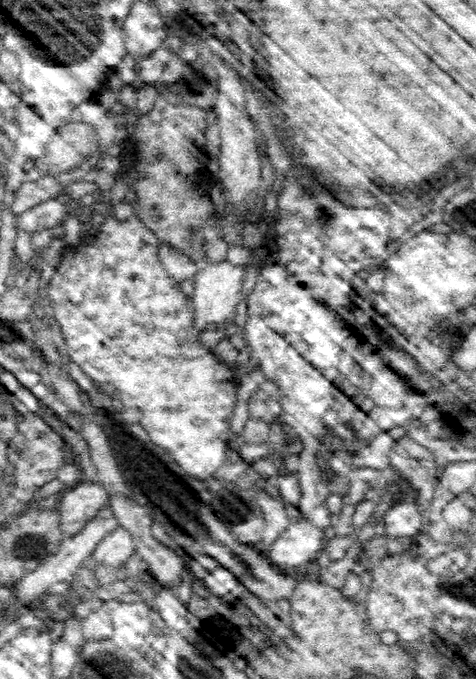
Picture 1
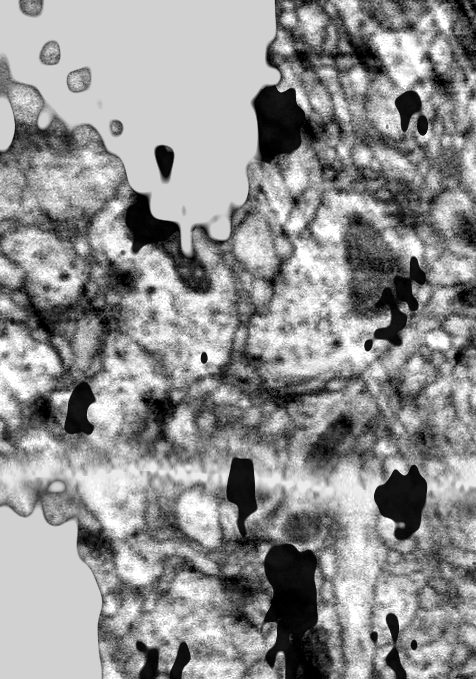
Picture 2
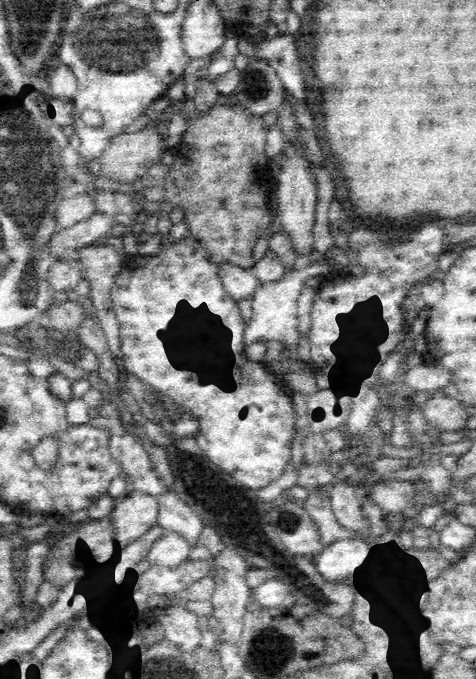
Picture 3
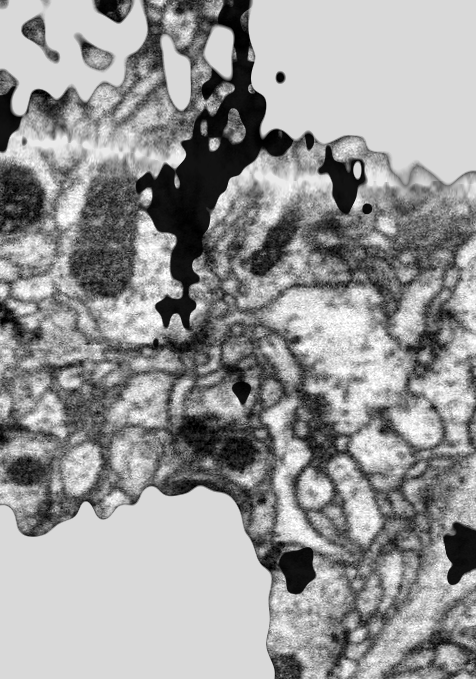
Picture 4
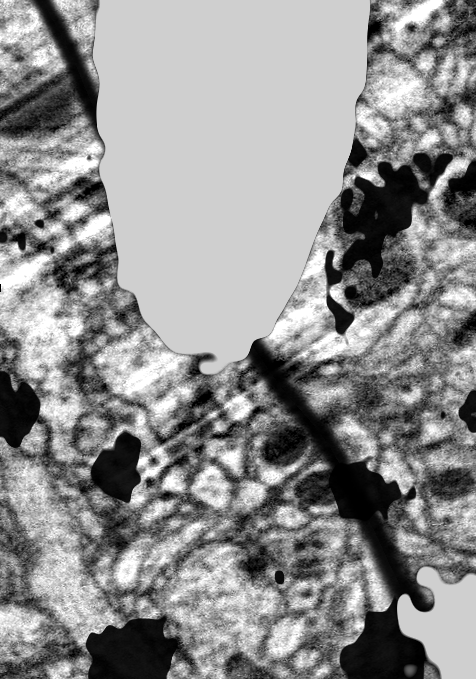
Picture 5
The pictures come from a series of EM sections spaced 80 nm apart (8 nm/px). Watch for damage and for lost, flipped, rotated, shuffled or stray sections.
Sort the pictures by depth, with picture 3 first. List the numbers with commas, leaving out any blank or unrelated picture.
3, 1, 2, 5, 4

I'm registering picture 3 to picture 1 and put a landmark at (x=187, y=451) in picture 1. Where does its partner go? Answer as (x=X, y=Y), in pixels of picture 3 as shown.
(x=241, y=461)

